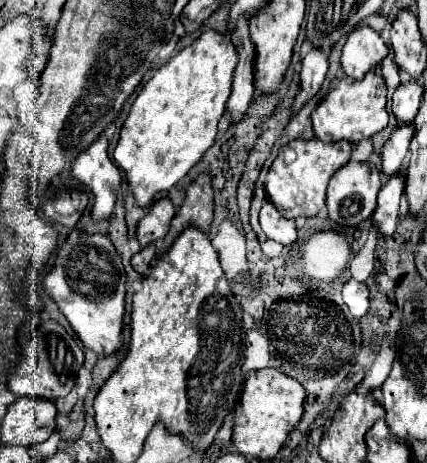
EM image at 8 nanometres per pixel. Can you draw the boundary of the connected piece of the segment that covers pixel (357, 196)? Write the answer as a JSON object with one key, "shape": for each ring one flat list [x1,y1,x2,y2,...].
{"shape":[[349,160,337,174,333,174,329,188,327,188,327,208,329,208,329,218,337,224,345,226,355,226,361,220,367,220,377,202,377,194,381,190,381,172,371,164,371,162,355,162]]}

